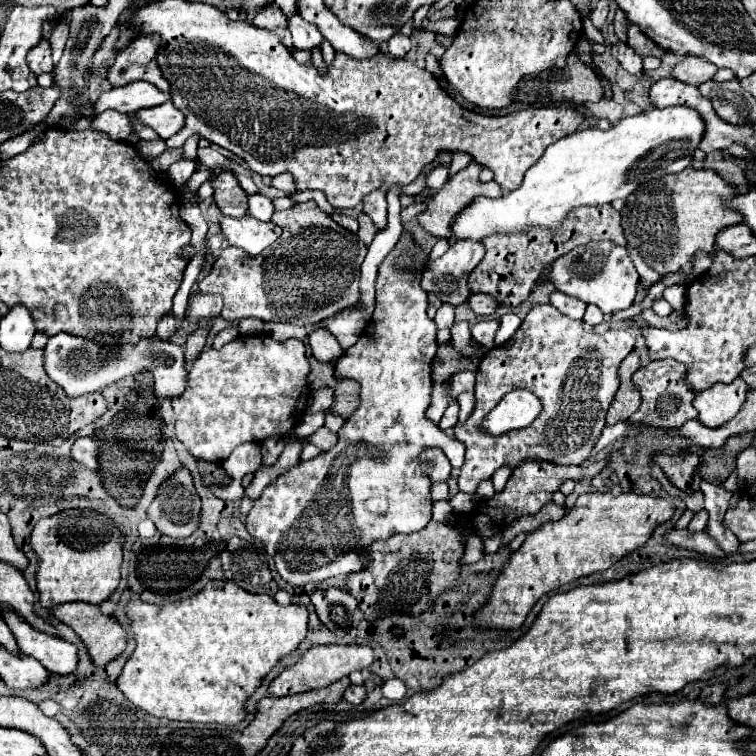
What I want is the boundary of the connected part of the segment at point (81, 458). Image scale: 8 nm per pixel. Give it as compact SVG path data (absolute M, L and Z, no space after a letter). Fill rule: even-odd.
M89 437L76 439L71 450L72 458L92 471L98 471L96 453L98 453L98 443Z

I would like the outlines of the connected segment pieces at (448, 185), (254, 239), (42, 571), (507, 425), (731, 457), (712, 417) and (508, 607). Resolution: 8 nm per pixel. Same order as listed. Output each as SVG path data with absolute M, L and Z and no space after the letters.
M472 161L468 167L464 167L462 171L454 173L454 175L444 183L444 187L442 187L440 191L436 191L434 195L430 195L430 197L424 201L426 209L416 217L418 223L420 223L428 233L432 233L434 237L448 237L448 235L450 235L448 231L450 231L450 225L452 225L454 215L456 215L460 209L464 209L474 197L478 197L478 195L486 195L486 197L500 197L500 195L504 195L504 191L500 189L500 185L496 185L494 181L482 183L482 181L478 179L478 175L480 175L482 169L484 169L484 167L482 167L480 163Z
M222 215L220 229L222 229L222 237L224 237L224 241L228 241L228 245L240 247L248 255L258 255L268 245L272 245L282 233L282 229L278 225L256 221L254 217L248 217L248 215L240 217L240 219Z
M66 509L48 519L40 519L30 537L30 547L34 549L38 557L36 587L40 595L38 597L40 607L54 609L56 605L68 603L68 601L84 601L90 605L98 605L106 601L120 583L122 543L124 543L124 537L118 531L118 527L102 513L96 513L90 509Z
M514 389L488 413L482 427L492 435L502 435L512 429L528 427L542 411L540 399L528 389Z
M740 433L736 437L730 437L724 447L714 449L714 451L702 455L700 465L696 467L696 475L700 479L706 479L710 483L720 485L734 471L736 455L742 449L750 447L752 439L754 439L754 433Z
M738 377L730 385L716 383L700 393L696 393L696 401L692 403L698 411L698 421L706 427L724 425L732 419L746 401L748 385Z
M582 493L576 505L558 521L542 523L536 531L526 535L518 551L508 557L498 577L492 583L486 607L474 613L478 627L518 629L534 603L578 577L594 571L606 571L624 555L644 545L658 523L672 517L674 503L664 497L648 497L636 493Z

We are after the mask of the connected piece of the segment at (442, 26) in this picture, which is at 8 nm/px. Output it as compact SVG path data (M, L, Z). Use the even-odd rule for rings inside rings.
M454 15L454 17L442 17L442 19L436 19L436 21L428 21L424 27L432 33L456 35L456 31L460 27L460 21L458 21L458 15Z

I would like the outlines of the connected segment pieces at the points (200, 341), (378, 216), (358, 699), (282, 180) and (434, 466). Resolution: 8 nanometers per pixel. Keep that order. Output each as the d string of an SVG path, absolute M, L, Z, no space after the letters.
M204 325L204 327L196 329L196 331L188 337L188 341L186 341L186 345L184 345L184 349L186 349L186 351L184 351L184 359L186 359L186 363L192 363L192 361L200 355L200 351L202 351L202 347L204 347L204 343L206 343L208 331L210 331L210 327Z
M376 189L370 195L364 197L364 211L372 217L374 225L378 229L386 227L386 213L388 213L388 205L386 205L386 191L384 189Z
M350 685L350 687L344 691L344 699L346 699L350 705L360 705L364 697L366 697L366 689L364 689L362 685Z
M282 173L282 175L274 177L274 183L272 183L272 185L274 185L274 187L278 187L278 189L284 189L286 193L290 193L290 191L294 191L294 189L296 189L290 173Z
M440 447L424 449L424 453L420 453L420 467L424 473L428 473L430 481L448 481L452 469L448 457Z

